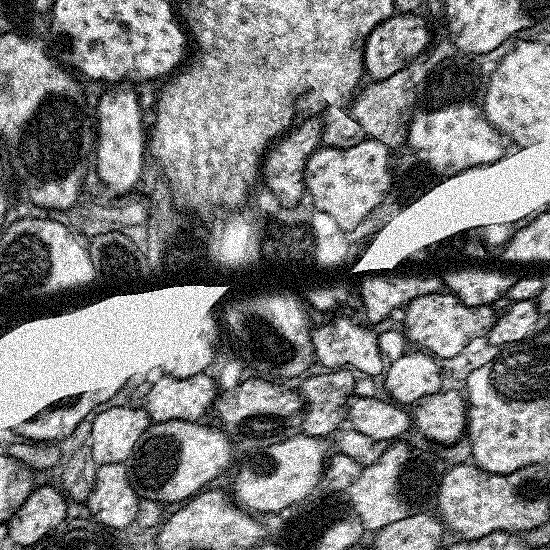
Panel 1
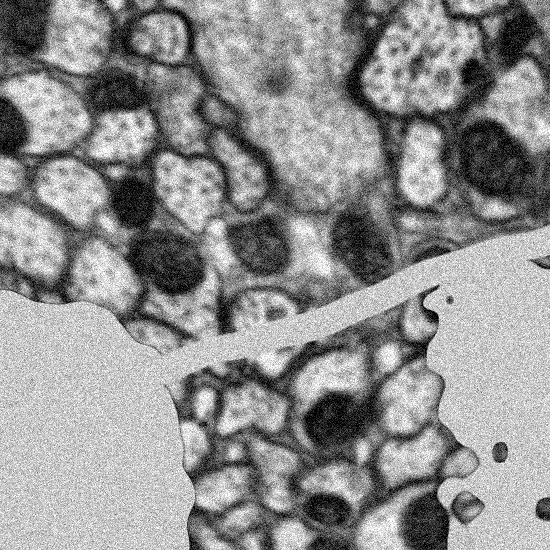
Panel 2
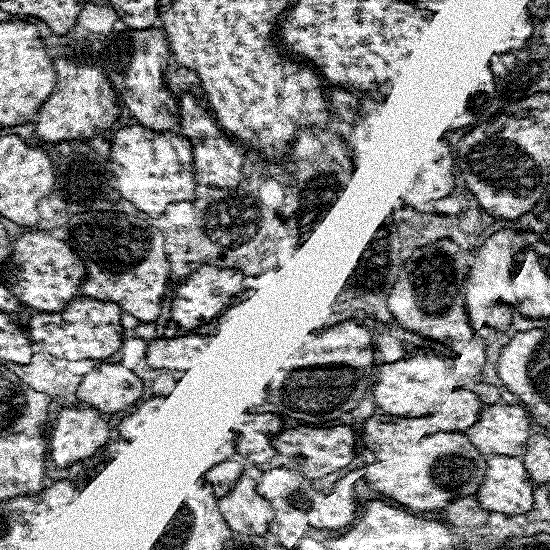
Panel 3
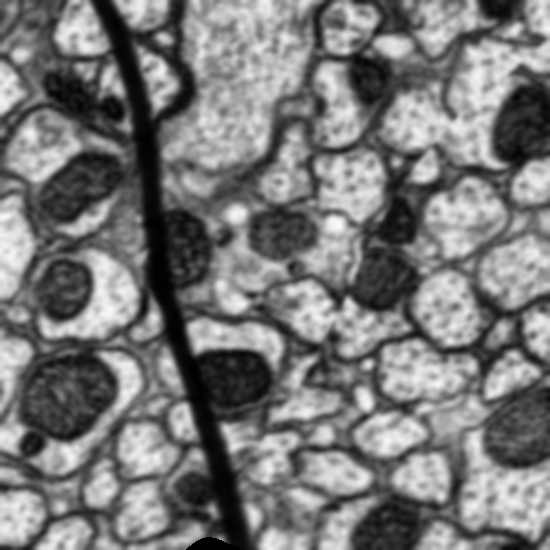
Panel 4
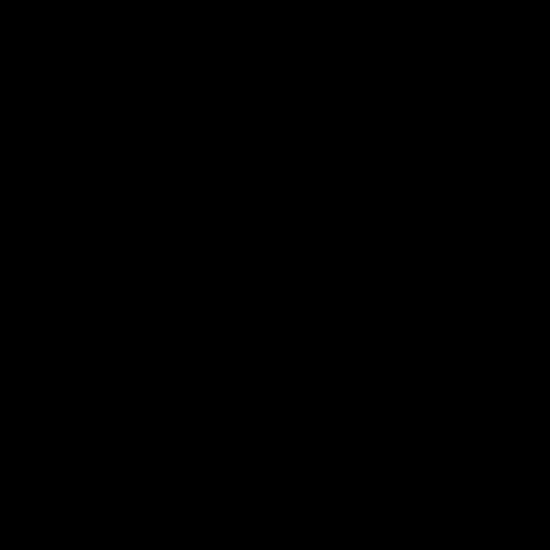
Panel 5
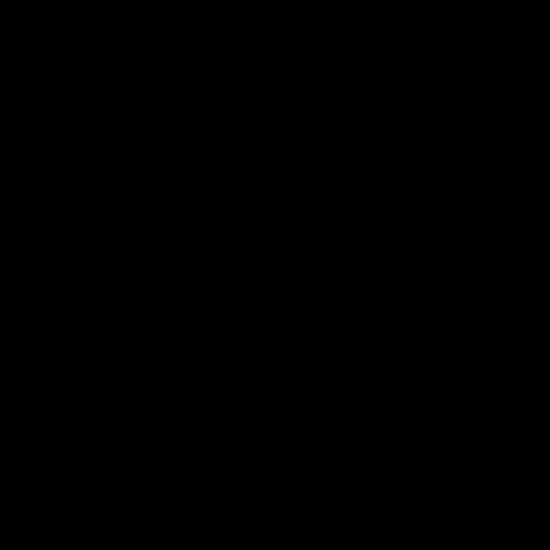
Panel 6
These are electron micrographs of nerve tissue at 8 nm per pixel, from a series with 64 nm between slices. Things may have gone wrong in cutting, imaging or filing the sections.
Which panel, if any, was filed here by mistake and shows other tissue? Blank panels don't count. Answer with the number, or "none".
none

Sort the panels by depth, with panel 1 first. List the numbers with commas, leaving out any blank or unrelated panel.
1, 2, 3, 4

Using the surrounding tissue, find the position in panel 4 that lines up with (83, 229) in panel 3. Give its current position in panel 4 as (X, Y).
(402, 267)

